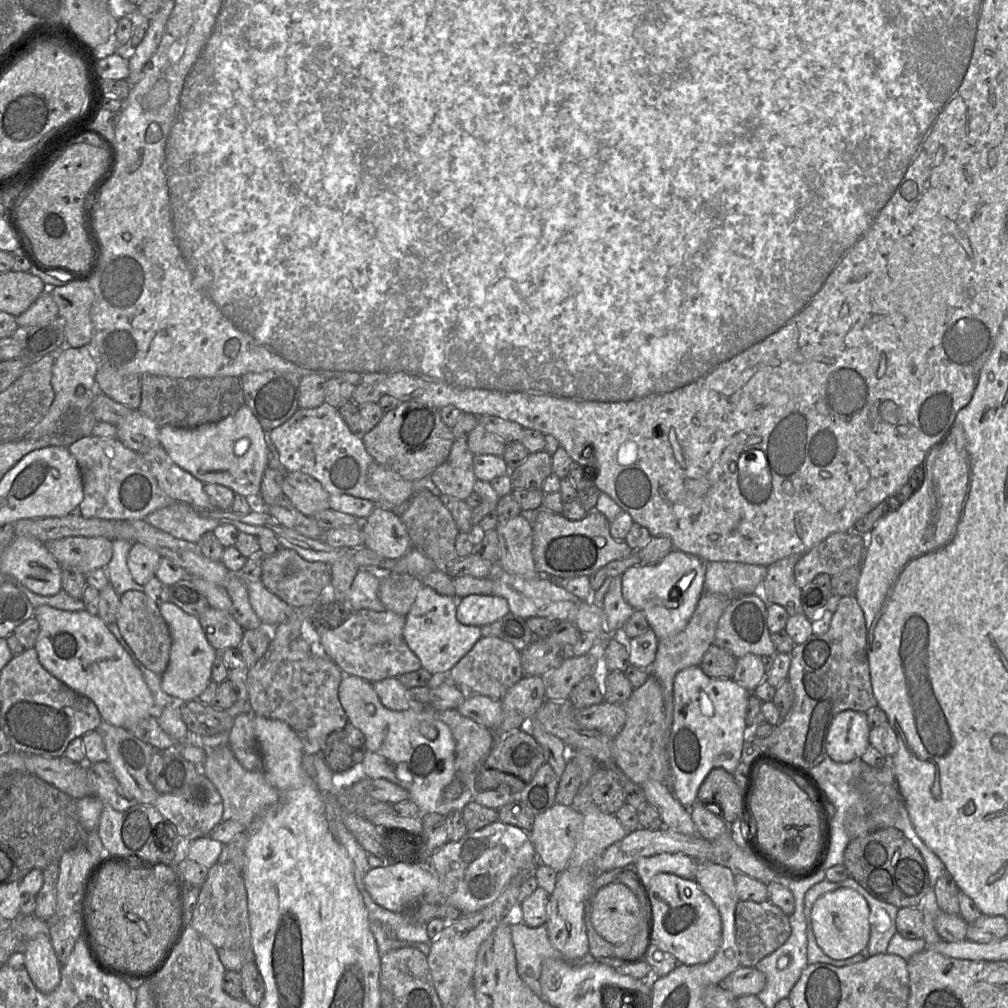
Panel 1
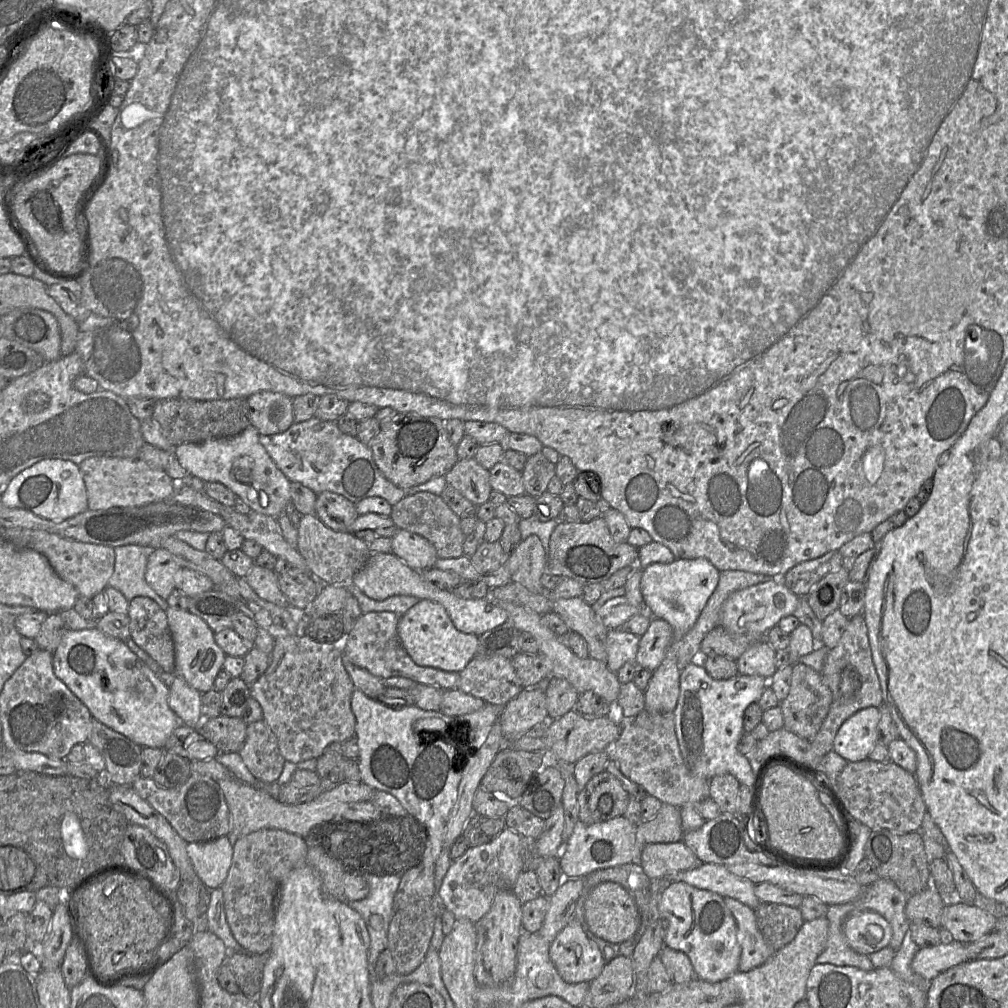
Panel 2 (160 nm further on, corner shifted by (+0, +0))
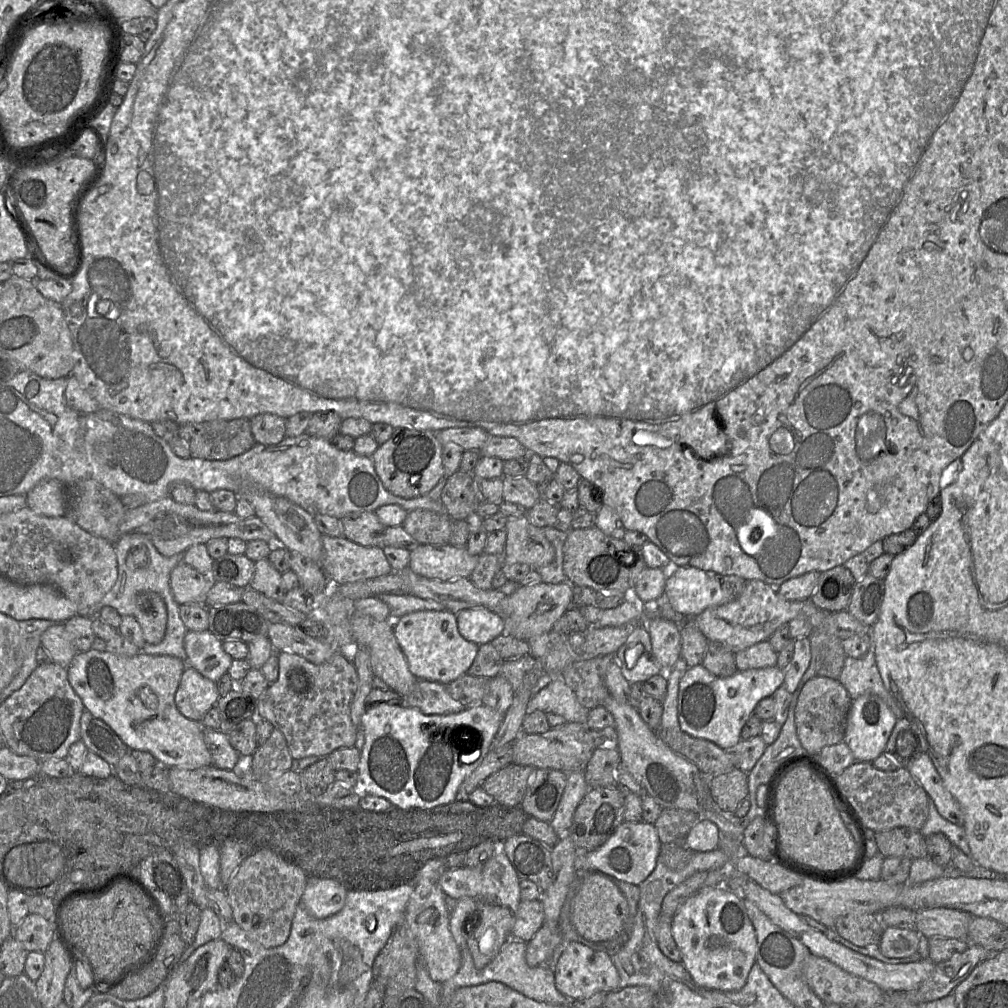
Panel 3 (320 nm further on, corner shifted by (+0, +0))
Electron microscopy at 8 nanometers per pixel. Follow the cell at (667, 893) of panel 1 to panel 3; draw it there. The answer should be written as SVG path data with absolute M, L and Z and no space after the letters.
M726 887L703 888L689 897L672 918L672 935L682 956L682 964L694 982L703 988L738 991L746 983L756 960L756 933L743 900Z

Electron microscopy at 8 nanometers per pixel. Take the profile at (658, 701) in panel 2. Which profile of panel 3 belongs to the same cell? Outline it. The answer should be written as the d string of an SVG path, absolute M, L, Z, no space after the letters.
M674 567L666 579L664 597L672 607L686 617L694 617L709 607L735 600L743 590L746 580L736 575L721 575L695 567Z

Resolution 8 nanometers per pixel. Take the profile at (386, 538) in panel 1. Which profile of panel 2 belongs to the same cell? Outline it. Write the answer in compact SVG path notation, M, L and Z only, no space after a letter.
M398 529L391 540L391 553L412 569L424 571L434 567L438 559L437 551L424 537L404 529Z

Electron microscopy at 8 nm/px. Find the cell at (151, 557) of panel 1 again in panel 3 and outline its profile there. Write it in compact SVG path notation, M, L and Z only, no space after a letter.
M184 561L179 563L171 572L170 587L173 597L178 604L197 603L206 605L206 598L209 590L216 581L211 575L205 575L186 564Z

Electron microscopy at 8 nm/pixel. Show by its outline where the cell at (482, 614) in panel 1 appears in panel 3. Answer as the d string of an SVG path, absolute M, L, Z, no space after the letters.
M472 608L456 613L459 633L477 645L491 643L504 633L503 617L487 608Z

